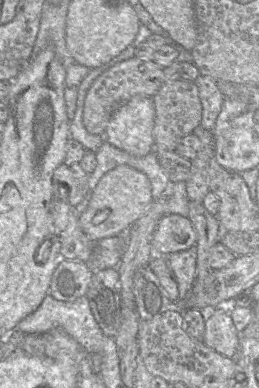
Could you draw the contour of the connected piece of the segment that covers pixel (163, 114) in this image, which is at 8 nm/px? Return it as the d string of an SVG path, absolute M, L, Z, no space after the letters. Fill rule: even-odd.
M176 80L164 82L152 97L155 111L152 152L175 151L180 139L193 133L201 124L202 105L195 82Z

